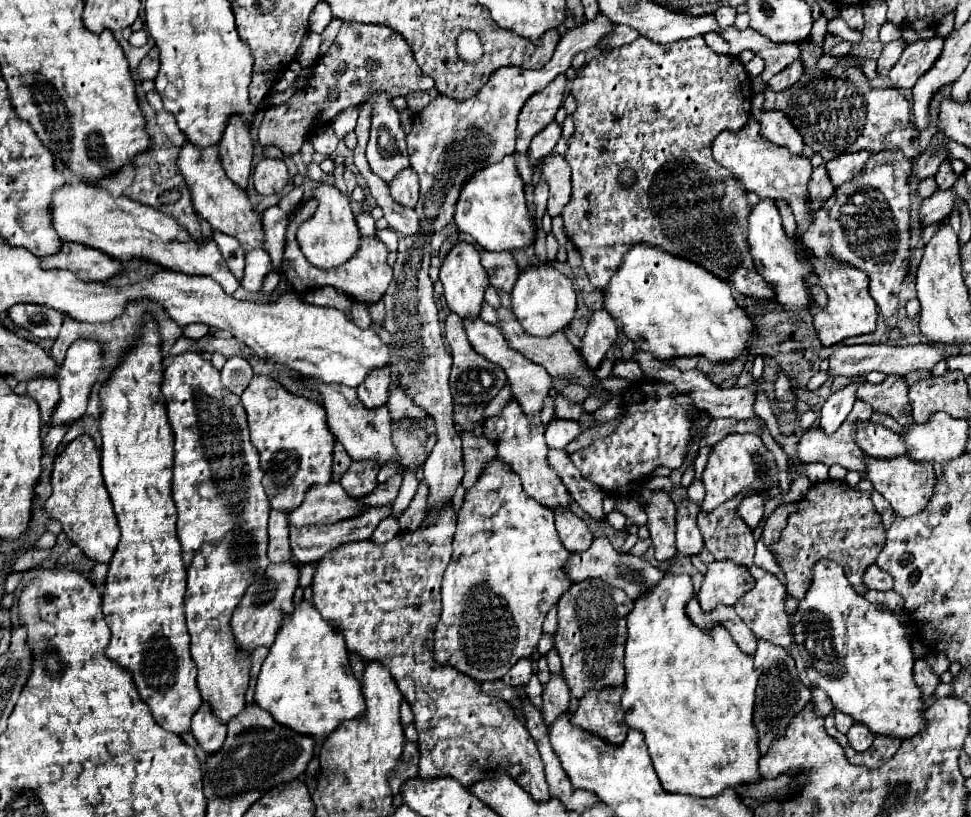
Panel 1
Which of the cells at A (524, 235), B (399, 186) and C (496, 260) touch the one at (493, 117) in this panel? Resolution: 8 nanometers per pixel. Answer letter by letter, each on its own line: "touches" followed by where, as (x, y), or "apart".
A: touches (470, 178)
B: touches (419, 184)
C: apart

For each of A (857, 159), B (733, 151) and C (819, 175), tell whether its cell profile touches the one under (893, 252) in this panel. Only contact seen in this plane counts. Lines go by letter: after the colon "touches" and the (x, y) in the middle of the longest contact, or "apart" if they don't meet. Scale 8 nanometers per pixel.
A: touches (850, 180)
B: touches (807, 227)
C: touches (825, 201)

